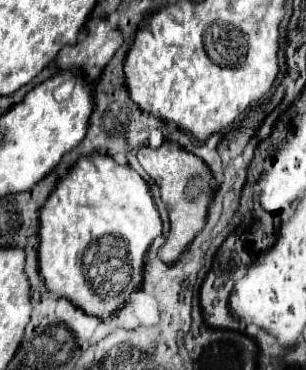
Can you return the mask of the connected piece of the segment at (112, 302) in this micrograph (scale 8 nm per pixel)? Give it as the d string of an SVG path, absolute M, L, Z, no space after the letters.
M94 153L92 157L82 157L70 171L68 171L68 177L64 177L58 187L52 191L52 195L48 197L48 201L44 203L44 207L40 209L40 247L38 247L38 261L40 261L40 273L44 277L44 283L46 287L56 295L56 297L62 297L62 299L68 299L70 303L74 303L78 309L82 309L86 315L92 315L100 321L116 315L128 301L130 293L132 291L138 291L140 285L142 285L142 279L144 279L144 265L146 265L146 253L152 245L152 241L156 237L162 235L162 221L160 221L160 213L154 205L154 199L150 195L150 189L148 185L144 183L144 179L128 165L118 165L112 157L108 155L100 155L100 153Z

